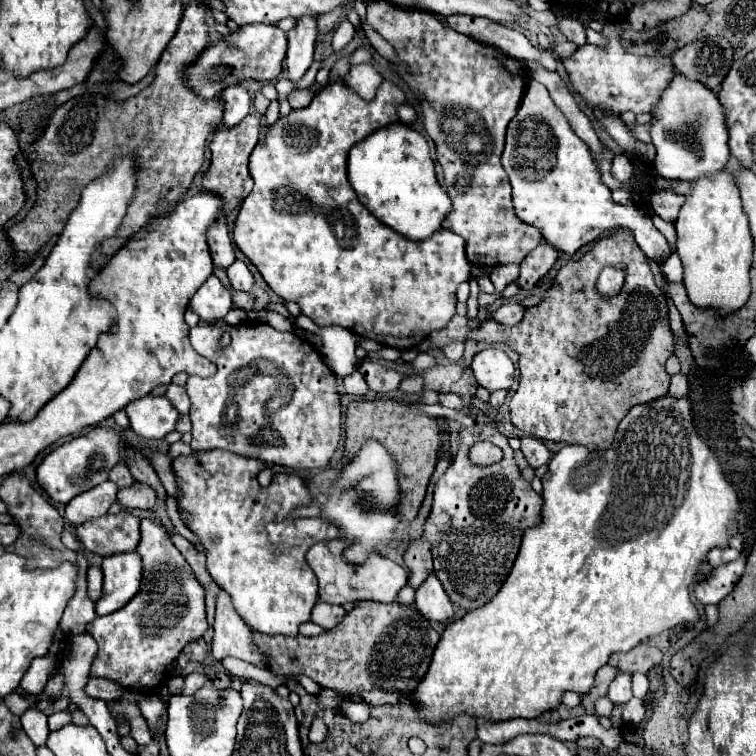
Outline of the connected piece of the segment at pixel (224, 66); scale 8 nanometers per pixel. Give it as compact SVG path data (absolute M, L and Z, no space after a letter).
M244 25L220 41L210 43L184 71L184 79L192 91L204 99L218 97L224 89L240 85L246 79L274 81L282 71L282 59L286 55L286 33L276 25Z

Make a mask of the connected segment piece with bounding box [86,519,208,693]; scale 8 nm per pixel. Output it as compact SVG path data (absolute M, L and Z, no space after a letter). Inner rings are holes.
M142 519L136 553L140 555L144 569L140 591L122 609L96 617L86 625L86 631L100 647L90 675L116 681L118 685L138 693L152 693L166 683L166 667L190 641L204 635L208 623L204 611L204 589L182 553L172 545L164 527L150 519Z

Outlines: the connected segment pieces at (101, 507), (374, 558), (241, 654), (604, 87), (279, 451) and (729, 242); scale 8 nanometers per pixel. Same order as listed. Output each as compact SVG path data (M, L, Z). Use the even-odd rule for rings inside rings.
M104 481L100 487L94 487L88 493L80 493L66 505L66 519L74 525L80 525L106 515L110 505L116 501L116 493L118 487L112 481Z
M332 539L332 541L316 543L308 551L308 555L306 555L310 569L318 577L320 599L324 599L328 603L336 603L336 605L342 605L346 601L364 601L364 599L380 601L380 603L392 603L392 601L396 601L398 591L408 581L408 571L402 569L392 559L382 557L378 553L368 555L368 559L362 565L350 563L344 557L344 549L346 549L346 541Z
M220 591L216 601L216 623L212 639L212 657L222 661L224 657L238 657L256 667L266 667L264 655L252 647L252 631L236 613L232 599Z
M605 23L602 33L608 37L606 47L588 43L584 47L578 47L574 55L562 59L574 89L584 97L584 101L590 107L600 107L602 111L652 113L652 109L660 101L662 91L670 85L674 77L674 67L670 59L634 57L622 47L620 43L622 29L616 23Z
M246 321L246 323L240 323L240 325L234 325L234 327L228 327L226 329L232 337L232 343L230 347L226 349L220 349L218 347L218 341L220 341L220 335L222 335L222 329L218 327L210 327L210 325L196 325L194 329L190 329L190 341L192 341L192 347L202 355L206 357L208 361L212 361L216 365L216 373L212 377L188 377L188 383L186 383L186 391L188 391L188 397L192 401L192 407L190 407L190 419L192 419L192 451L204 451L204 449L226 449L226 451L232 451L232 453L240 453L240 455L246 455L246 457L256 457L256 459L262 459L264 463L268 465L284 465L284 467L290 467L290 469L316 469L316 467L324 467L330 463L336 447L338 447L338 441L340 441L340 431L342 431L342 407L340 407L340 397L338 397L338 387L336 387L336 375L332 373L332 369L322 361L320 353L304 339L300 339L298 335L290 333L290 331L276 331L272 329L268 323L256 323L256 321Z
M726 171L716 173L714 179L698 179L692 183L692 191L686 195L686 203L680 209L676 219L676 255L682 261L684 269L684 287L688 299L700 309L714 309L722 317L744 307L750 295L750 277L748 271L752 267L752 235L748 227L748 217L742 211L740 195L736 191L734 177Z

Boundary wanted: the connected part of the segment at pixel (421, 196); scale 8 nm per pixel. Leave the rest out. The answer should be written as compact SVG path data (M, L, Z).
M402 123L378 129L350 149L348 179L360 203L374 217L400 235L416 241L436 233L452 207L450 197L436 181L434 161L426 139Z

